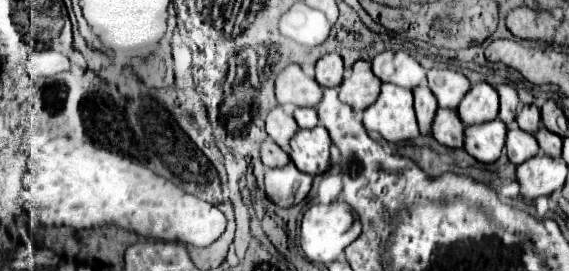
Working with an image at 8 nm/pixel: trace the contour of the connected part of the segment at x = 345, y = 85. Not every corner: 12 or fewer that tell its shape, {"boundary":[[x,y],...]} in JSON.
{"boundary":[[358,60],[340,84],[340,100],[354,110],[376,102],[382,82]]}

